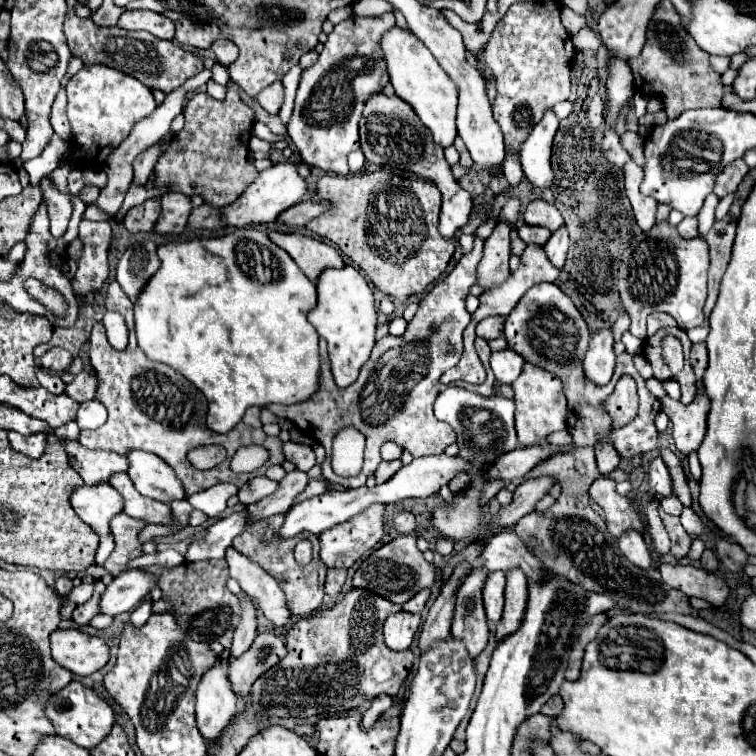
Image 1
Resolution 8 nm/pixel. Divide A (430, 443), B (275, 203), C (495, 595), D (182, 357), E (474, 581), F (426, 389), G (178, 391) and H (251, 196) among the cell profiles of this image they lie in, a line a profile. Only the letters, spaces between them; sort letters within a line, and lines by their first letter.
A F
B H
C
D
E
G

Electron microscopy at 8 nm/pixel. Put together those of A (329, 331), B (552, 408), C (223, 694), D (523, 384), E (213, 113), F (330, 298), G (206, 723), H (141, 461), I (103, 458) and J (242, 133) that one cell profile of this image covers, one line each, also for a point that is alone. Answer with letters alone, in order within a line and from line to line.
A F
B D
C G
E J
H
I

